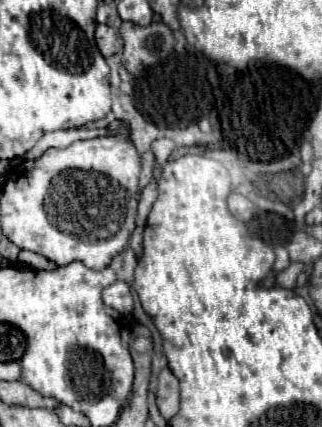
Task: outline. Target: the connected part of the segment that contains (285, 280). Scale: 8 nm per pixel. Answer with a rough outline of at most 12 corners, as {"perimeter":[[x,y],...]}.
{"perimeter":[[293,262],[277,274],[277,286],[295,288],[303,262]]}

